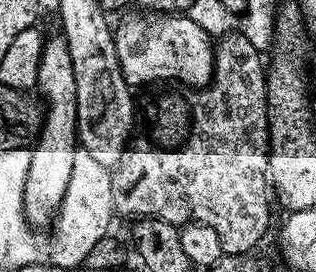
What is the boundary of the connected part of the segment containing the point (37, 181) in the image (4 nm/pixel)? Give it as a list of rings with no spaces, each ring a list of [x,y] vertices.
[[[62,36],[48,37],[43,43],[37,90],[45,103],[43,128],[31,150],[31,163],[24,180],[24,212],[33,227],[43,228],[47,221],[52,221],[62,204],[77,149],[77,80],[73,76],[73,60],[69,58],[67,41]]]

